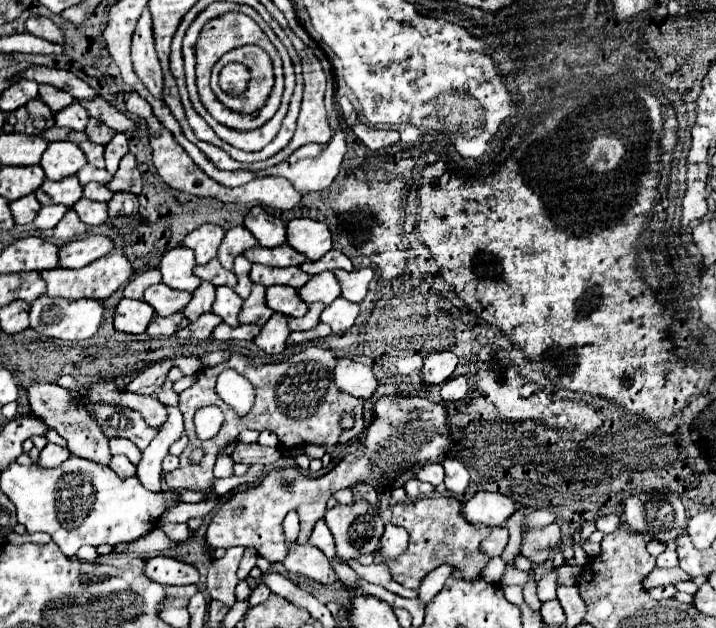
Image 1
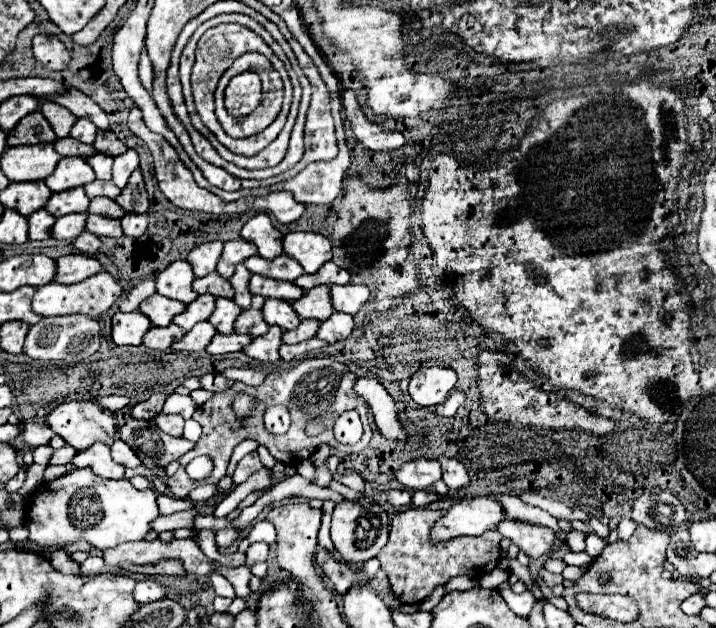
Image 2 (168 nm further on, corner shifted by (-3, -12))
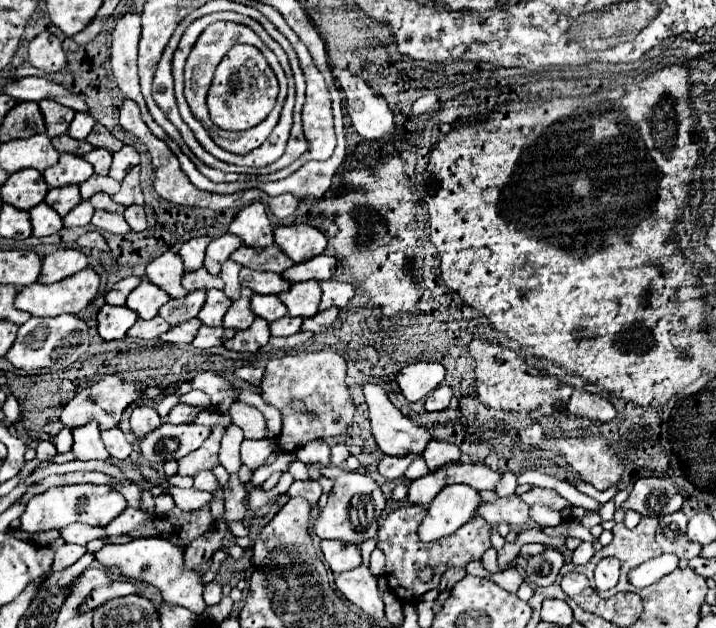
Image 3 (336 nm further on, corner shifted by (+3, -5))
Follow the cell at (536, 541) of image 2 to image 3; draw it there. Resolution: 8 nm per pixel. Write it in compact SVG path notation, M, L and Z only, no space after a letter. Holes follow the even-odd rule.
M517 495L501 497L495 503L481 503L481 509L477 513L491 525L505 523L505 525L513 525L513 527L523 527L531 521L529 505L515 497Z

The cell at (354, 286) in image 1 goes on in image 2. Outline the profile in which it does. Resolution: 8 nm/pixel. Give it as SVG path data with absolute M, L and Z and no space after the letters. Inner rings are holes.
M355 284L331 286L331 302L337 312L357 314L357 310L365 304L367 298L369 298L367 286L355 286Z

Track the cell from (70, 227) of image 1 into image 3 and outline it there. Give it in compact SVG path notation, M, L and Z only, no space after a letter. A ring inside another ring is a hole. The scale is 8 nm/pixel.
M87 231L87 233L79 235L77 243L79 243L83 249L99 249L99 251L107 251L107 249L109 249L107 243L105 243L105 239L103 239L103 235L97 233L97 231Z

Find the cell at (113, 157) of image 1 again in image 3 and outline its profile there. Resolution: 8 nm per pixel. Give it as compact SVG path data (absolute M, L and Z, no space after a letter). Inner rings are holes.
M123 145L119 151L113 153L113 165L109 169L109 175L115 181L123 181L123 177L129 173L131 167L139 163L139 153L131 145Z

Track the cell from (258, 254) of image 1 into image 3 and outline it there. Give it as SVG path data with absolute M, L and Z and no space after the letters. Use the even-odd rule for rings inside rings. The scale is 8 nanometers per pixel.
M241 245L233 253L231 259L243 267L259 269L259 271L273 271L273 273L283 273L285 269L295 265L277 245L271 245L265 249L253 249L253 247Z

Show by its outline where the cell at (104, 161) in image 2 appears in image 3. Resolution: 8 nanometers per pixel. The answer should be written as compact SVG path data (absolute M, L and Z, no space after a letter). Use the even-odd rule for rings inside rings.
M93 149L91 153L85 153L83 157L85 161L89 161L95 167L97 175L107 175L109 167L111 167L111 153L107 149Z

